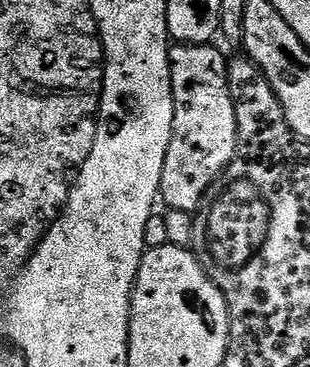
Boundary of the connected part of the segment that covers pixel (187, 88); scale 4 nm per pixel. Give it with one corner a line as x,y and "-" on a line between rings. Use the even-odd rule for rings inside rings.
180,43
170,48
170,80
172,81
172,93
174,94
174,128
172,129
172,141
168,145
168,153
164,157
164,173
162,174
162,189
160,192
161,202
172,211
197,212
202,207
202,199
207,191
214,186
222,177
223,171
233,161
238,153
238,126
236,125
236,109
230,96
230,82
228,81
227,56
222,56
217,51
217,46
209,43

